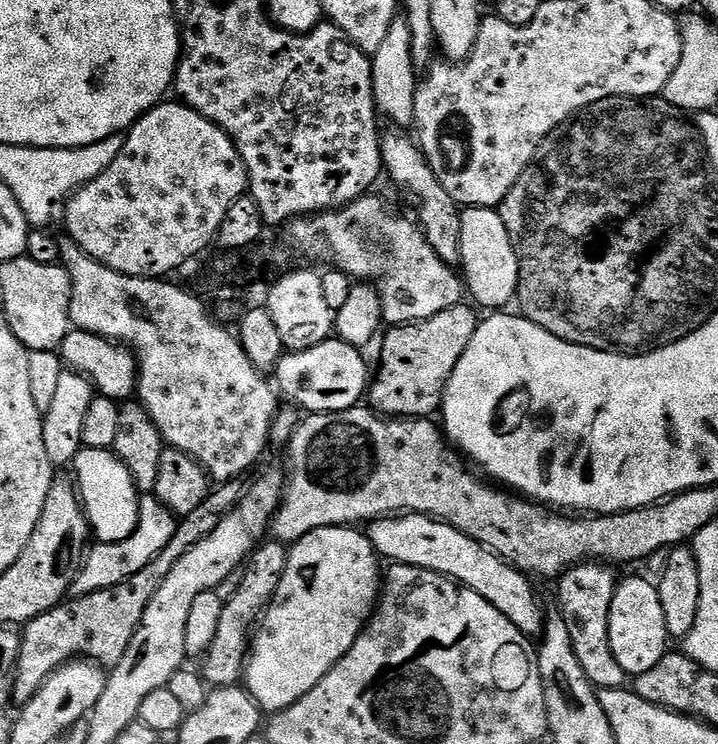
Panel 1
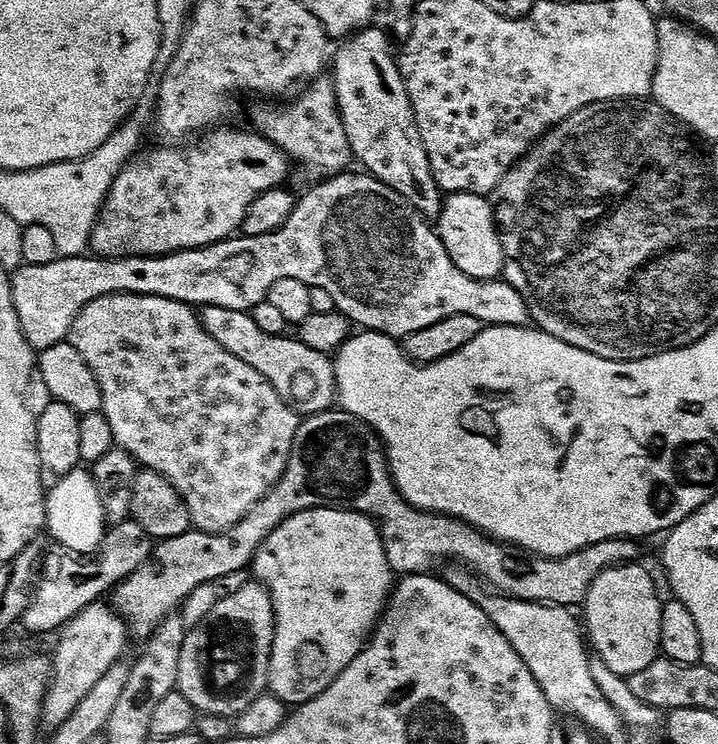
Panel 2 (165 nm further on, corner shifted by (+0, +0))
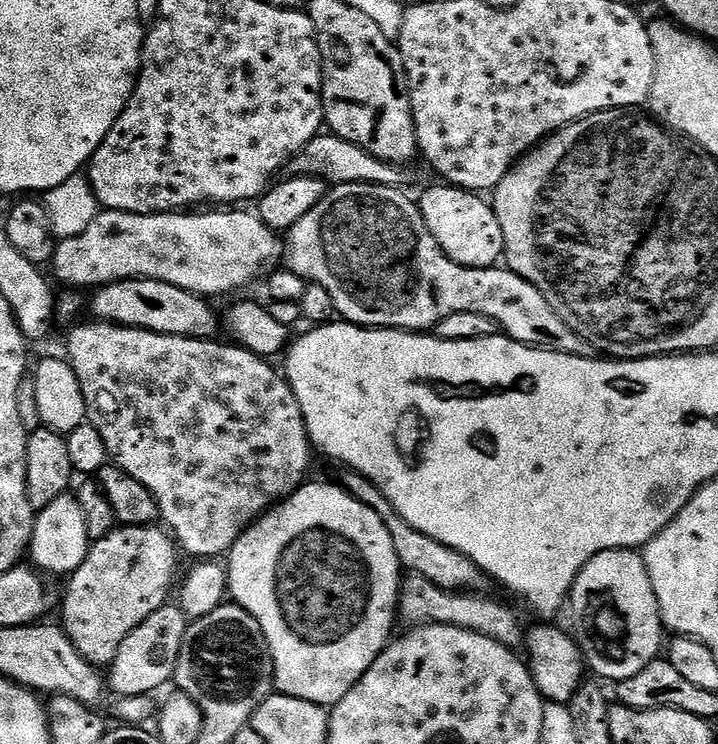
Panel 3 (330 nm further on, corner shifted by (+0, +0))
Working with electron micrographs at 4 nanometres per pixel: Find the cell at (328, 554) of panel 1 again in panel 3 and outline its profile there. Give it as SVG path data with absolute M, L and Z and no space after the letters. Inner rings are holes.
M305 482L293 496L286 500L281 500L274 508L269 508L256 523L251 524L238 538L238 542L232 551L226 556L226 571L228 574L228 596L241 608L246 609L258 622L262 630L264 640L268 643L268 652L272 655L272 675L274 684L283 695L293 696L309 700L315 704L325 706L335 706L355 684L370 670L370 666L382 654L382 650L387 648L393 639L392 623L398 620L398 605L400 602L400 582L402 579L402 569L400 559L394 546L394 538L390 538L390 530L382 522L370 506L366 506L362 501L357 500L347 487L336 484L311 484Z

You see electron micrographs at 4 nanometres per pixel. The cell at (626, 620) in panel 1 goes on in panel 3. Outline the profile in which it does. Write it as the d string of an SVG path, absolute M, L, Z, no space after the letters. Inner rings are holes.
M615 548L590 558L590 562L582 566L578 578L572 583L570 608L571 604L571 631L574 633L574 639L580 645L587 667L591 671L593 668L601 676L601 681L619 682L626 678L634 678L638 670L646 670L646 666L650 666L650 662L661 655L662 645L666 640L666 629L660 622L658 598L654 594L650 574L644 565L644 557L639 551Z

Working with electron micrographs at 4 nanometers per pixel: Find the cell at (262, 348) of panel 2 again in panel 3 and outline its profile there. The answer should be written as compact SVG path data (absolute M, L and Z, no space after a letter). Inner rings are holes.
M117 280L114 284L105 284L95 289L92 300L92 312L97 321L106 324L121 324L127 328L141 328L167 336L193 336L195 340L207 340L215 337L216 312L211 308L209 301L202 296L196 296L192 292L182 290L178 286L170 286L166 282L157 280Z

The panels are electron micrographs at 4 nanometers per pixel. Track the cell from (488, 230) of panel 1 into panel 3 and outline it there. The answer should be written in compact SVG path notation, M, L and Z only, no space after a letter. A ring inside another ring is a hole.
M440 186L444 188L428 188L421 196L418 196L420 213L438 246L456 264L467 268L490 268L501 263L504 255L504 239L502 238L502 226L498 226L498 218L494 214L491 203L481 198L477 193L466 192L463 188Z

